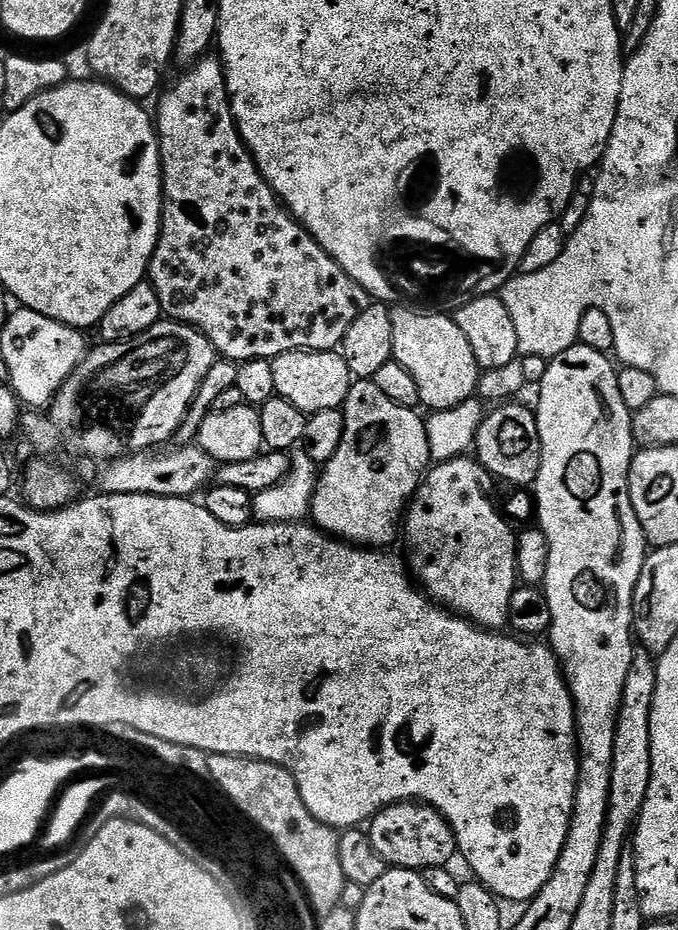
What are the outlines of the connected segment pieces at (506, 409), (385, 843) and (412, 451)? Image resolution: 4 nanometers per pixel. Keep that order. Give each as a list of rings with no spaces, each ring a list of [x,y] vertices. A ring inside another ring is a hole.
[[[504,402],[492,413],[490,411],[483,417],[480,429],[477,430],[477,436],[474,445],[475,455],[478,457],[485,470],[493,477],[505,480],[508,486],[532,486],[535,485],[540,469],[540,439],[538,438],[538,422],[536,413],[531,407],[523,408],[520,402]]]
[[[423,802],[392,804],[372,817],[366,828],[374,850],[382,854],[388,865],[394,868],[442,868],[451,865],[452,855],[457,855],[456,839],[452,828],[442,813]]]
[[[375,379],[356,380],[348,391],[348,397],[344,399],[342,411],[342,442],[338,442],[334,458],[330,458],[319,469],[310,520],[321,532],[326,532],[337,540],[380,550],[388,546],[395,536],[397,539],[398,525],[433,463],[430,443],[427,442],[425,417],[419,416],[421,413],[415,408],[390,402],[390,398],[386,398],[386,394],[378,390]]]

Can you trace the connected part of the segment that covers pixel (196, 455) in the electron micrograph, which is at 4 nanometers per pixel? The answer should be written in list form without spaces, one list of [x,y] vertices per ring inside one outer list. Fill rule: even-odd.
[[[172,446],[167,450],[137,452],[135,456],[110,460],[101,468],[104,469],[96,480],[97,486],[100,487],[97,489],[109,496],[142,494],[192,498],[203,493],[213,483],[218,472],[218,461],[210,454],[206,454],[206,450],[202,450],[199,446]],[[168,450],[169,452],[164,452]]]

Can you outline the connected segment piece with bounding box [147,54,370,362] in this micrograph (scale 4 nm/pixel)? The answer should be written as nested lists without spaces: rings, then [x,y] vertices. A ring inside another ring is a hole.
[[[205,54],[181,72],[168,89],[159,93],[160,105],[156,112],[154,108],[156,137],[160,139],[160,174],[164,178],[164,212],[147,279],[158,294],[161,313],[167,319],[197,328],[212,343],[217,357],[233,362],[273,361],[287,352],[339,349],[346,330],[368,308],[368,292],[318,246],[262,178],[236,129],[219,59]]]

